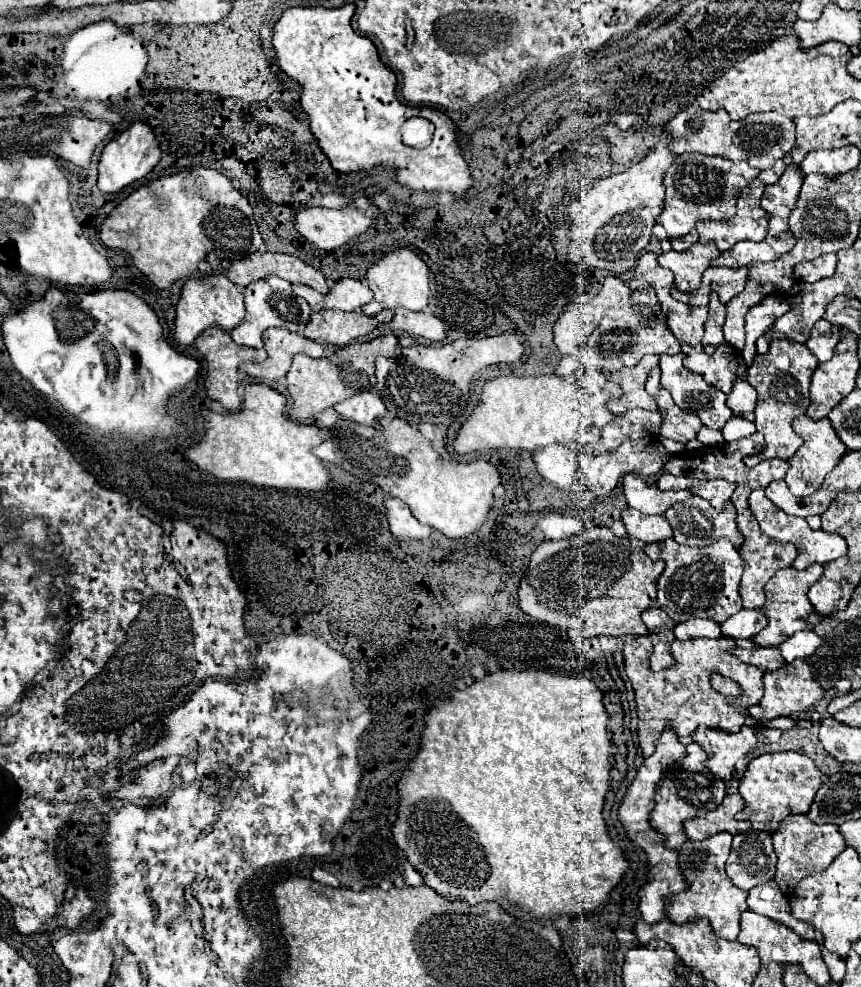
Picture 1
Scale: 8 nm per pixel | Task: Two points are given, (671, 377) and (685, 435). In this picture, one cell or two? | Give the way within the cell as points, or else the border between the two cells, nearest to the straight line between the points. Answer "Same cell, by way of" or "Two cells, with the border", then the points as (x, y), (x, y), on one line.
Two cells, with the border (659, 365), (661, 370), (661, 387), (670, 391), (674, 402), (683, 411), (698, 416), (703, 426)

